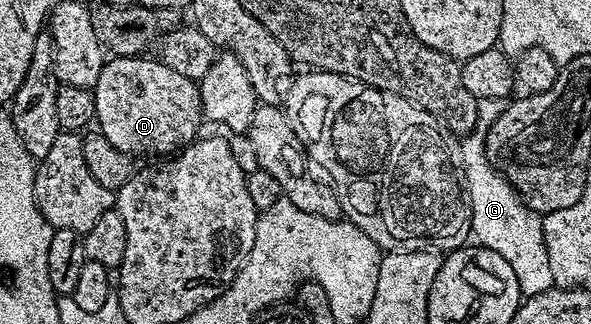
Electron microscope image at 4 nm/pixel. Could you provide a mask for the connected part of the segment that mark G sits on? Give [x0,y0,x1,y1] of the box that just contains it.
[459,99,555,297]

